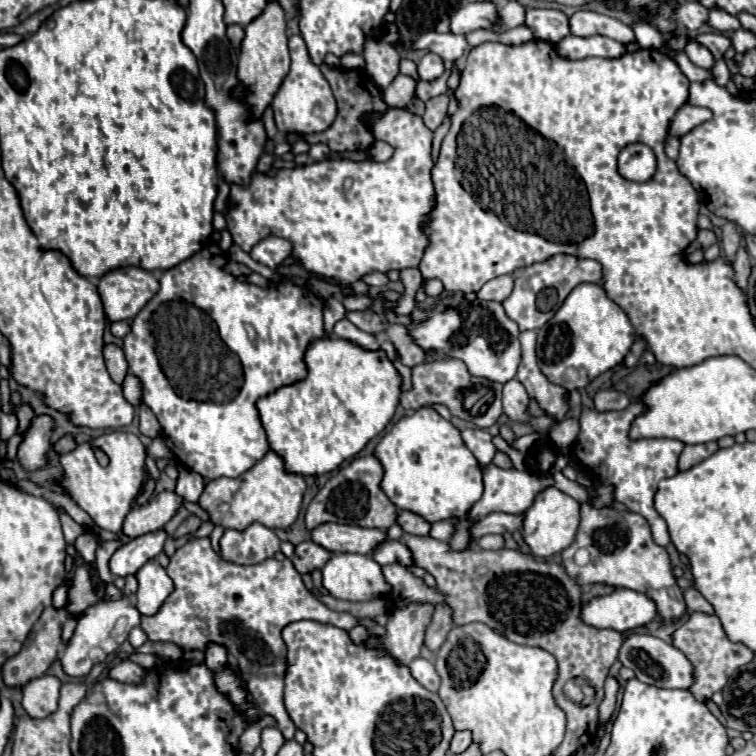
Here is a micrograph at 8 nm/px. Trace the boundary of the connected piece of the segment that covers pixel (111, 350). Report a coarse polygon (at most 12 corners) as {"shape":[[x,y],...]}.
{"shape":[[104,346],[110,378],[122,384],[128,376],[128,362],[122,348]]}

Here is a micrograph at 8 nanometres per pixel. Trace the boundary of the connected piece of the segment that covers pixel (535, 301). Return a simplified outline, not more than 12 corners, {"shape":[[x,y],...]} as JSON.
{"shape":[[566,256],[522,268],[506,314],[540,330],[598,262]]}

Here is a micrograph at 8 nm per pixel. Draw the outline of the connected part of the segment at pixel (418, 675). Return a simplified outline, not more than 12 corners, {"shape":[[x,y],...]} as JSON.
{"shape":[[430,660],[410,662],[410,674],[418,684],[436,692],[440,676]]}

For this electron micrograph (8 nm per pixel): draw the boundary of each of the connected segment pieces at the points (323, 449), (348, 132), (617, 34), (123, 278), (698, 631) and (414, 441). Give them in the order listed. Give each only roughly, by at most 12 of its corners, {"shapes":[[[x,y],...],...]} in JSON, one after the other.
{"shapes":[[[336,336],[308,376],[256,402],[284,468],[318,476],[400,400],[380,352]],[[320,66],[338,102],[334,124],[304,134],[334,152],[368,150],[368,114],[384,114],[366,70]],[[578,10],[568,18],[578,38],[602,34],[622,44],[634,32],[616,18]],[[134,266],[98,282],[110,322],[132,320],[156,290],[154,274]],[[694,612],[674,642],[706,702],[754,652],[730,642],[718,616]],[[432,408],[374,454],[382,490],[428,522],[464,516],[482,468]]]}

